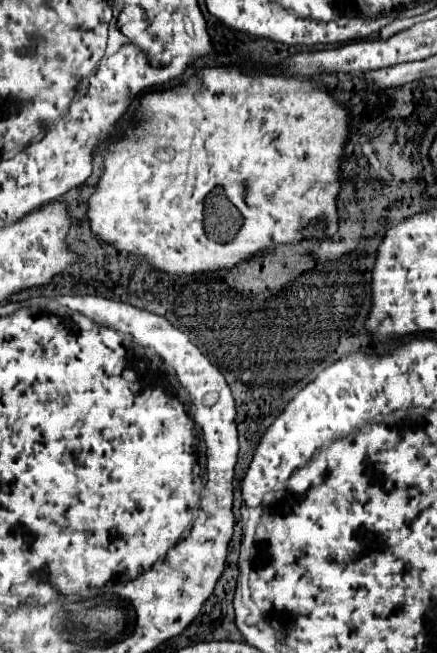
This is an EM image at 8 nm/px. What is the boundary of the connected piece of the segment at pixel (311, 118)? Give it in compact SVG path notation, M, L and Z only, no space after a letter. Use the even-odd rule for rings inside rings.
M231 64L231 66L211 66L211 68L197 68L195 74L181 86L169 90L149 92L141 98L139 108L127 126L127 130L105 148L103 158L103 172L97 182L95 192L87 200L87 218L91 226L91 234L105 244L111 244L119 252L135 254L139 262L145 262L151 270L161 270L175 276L197 276L215 270L231 270L241 262L253 258L257 252L265 250L267 246L277 244L299 244L305 240L305 228L313 222L325 222L325 234L331 238L339 228L339 214L337 214L337 196L341 192L341 172L345 166L345 148L351 136L351 114L349 110L337 102L337 98L319 82L309 78L297 76L283 76L283 74L265 74L259 68L249 68L245 64ZM215 187L223 188L225 195L243 212L243 226L237 236L229 244L215 242L207 238L204 227L204 200Z

